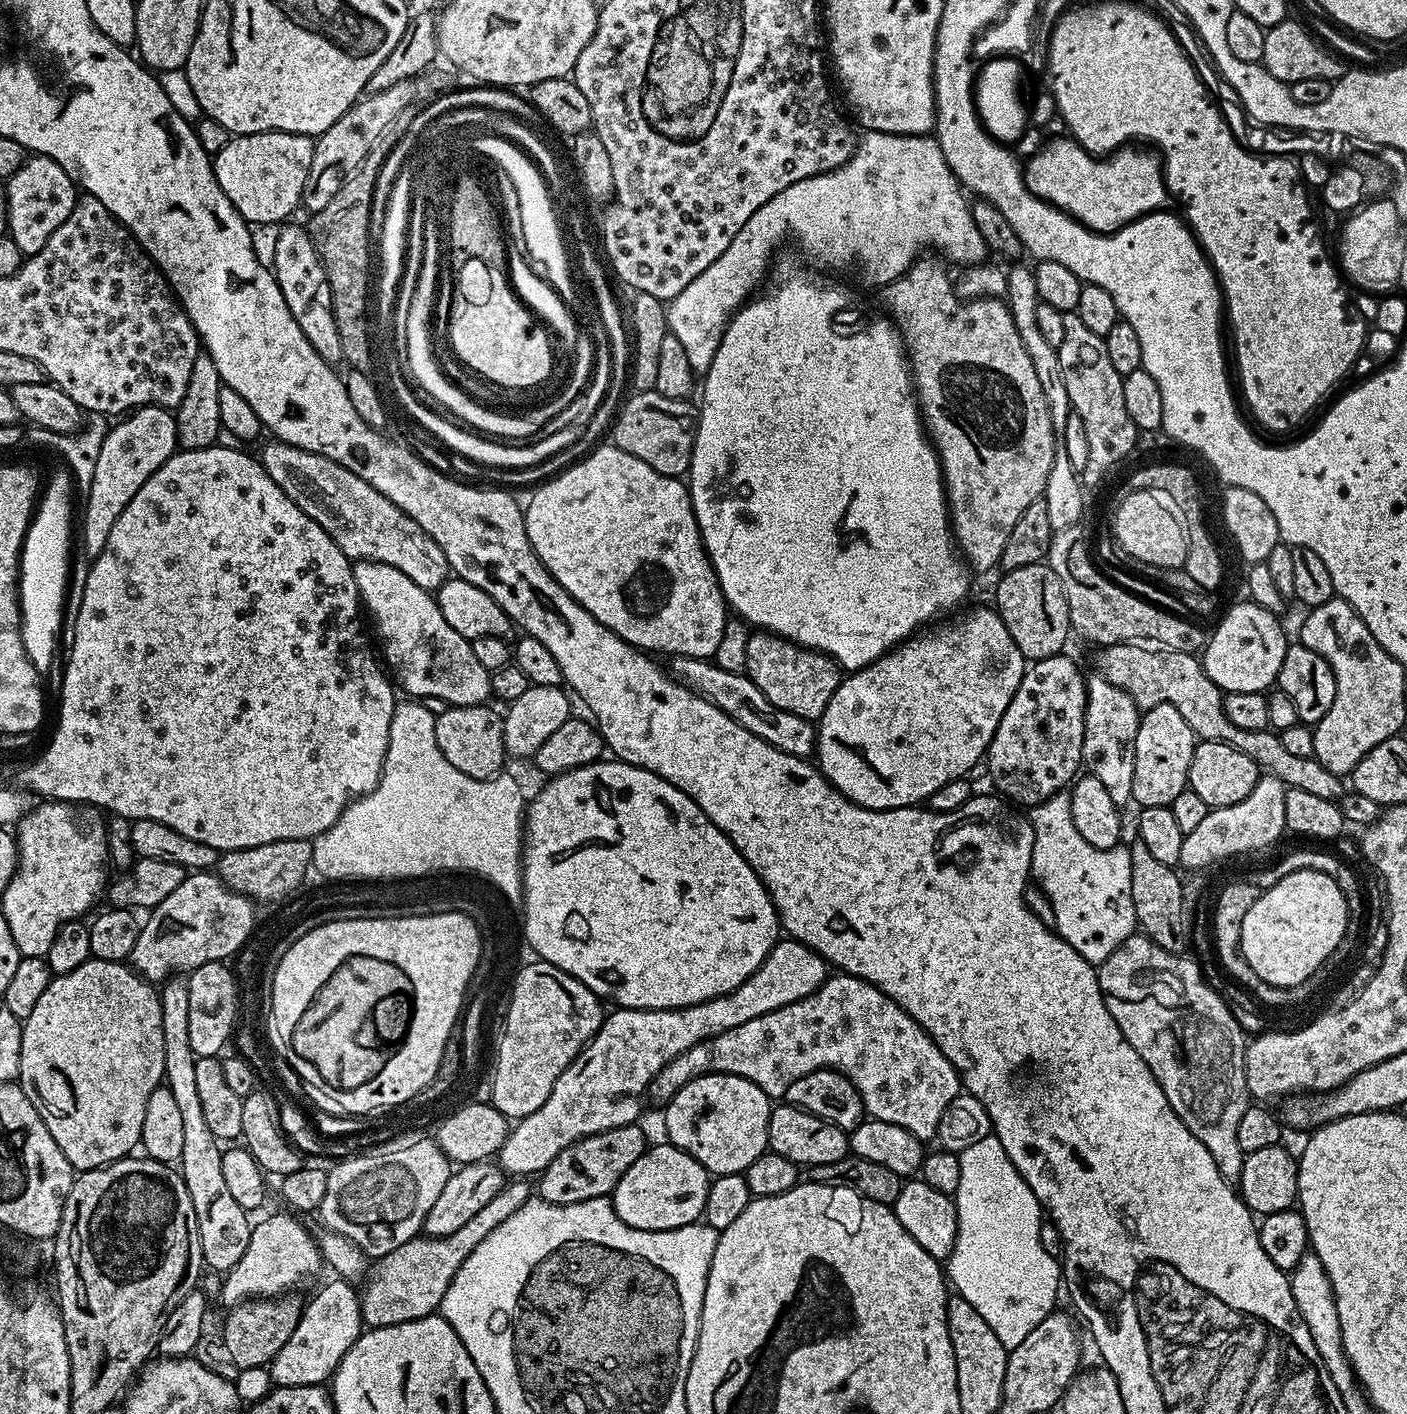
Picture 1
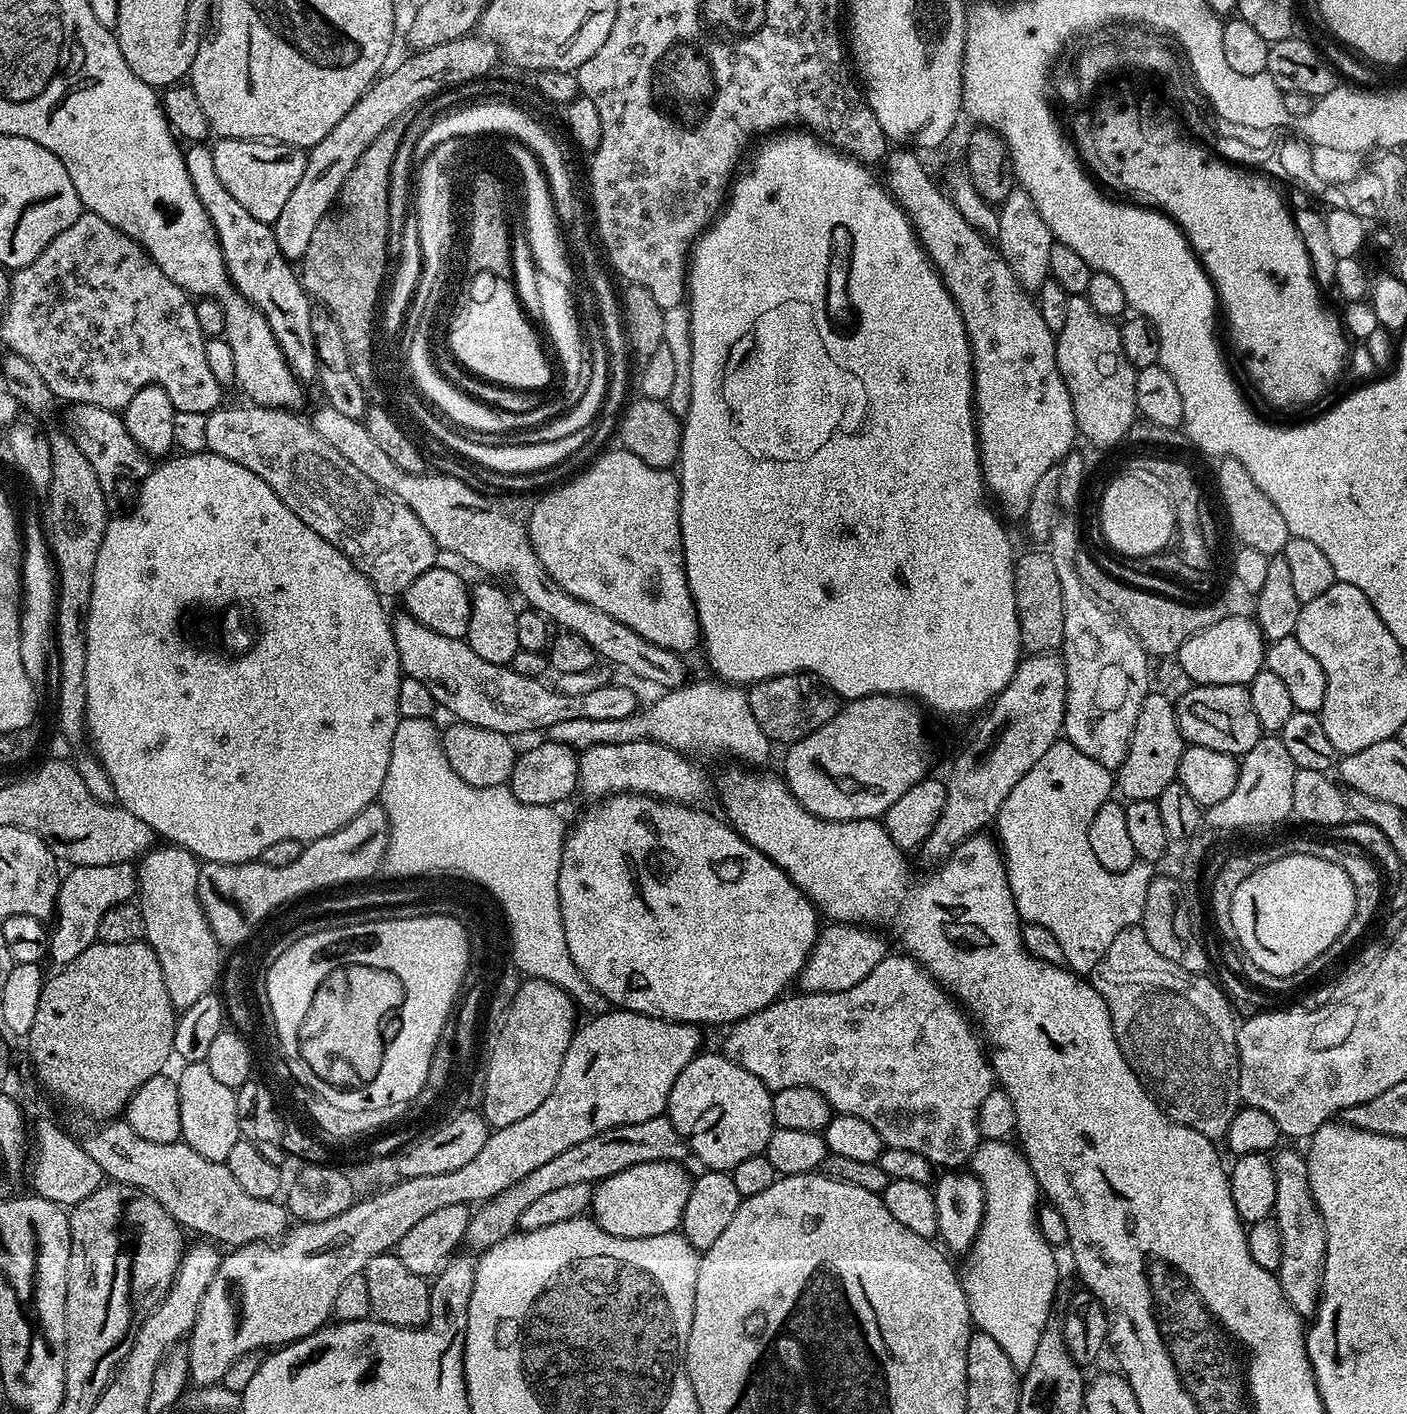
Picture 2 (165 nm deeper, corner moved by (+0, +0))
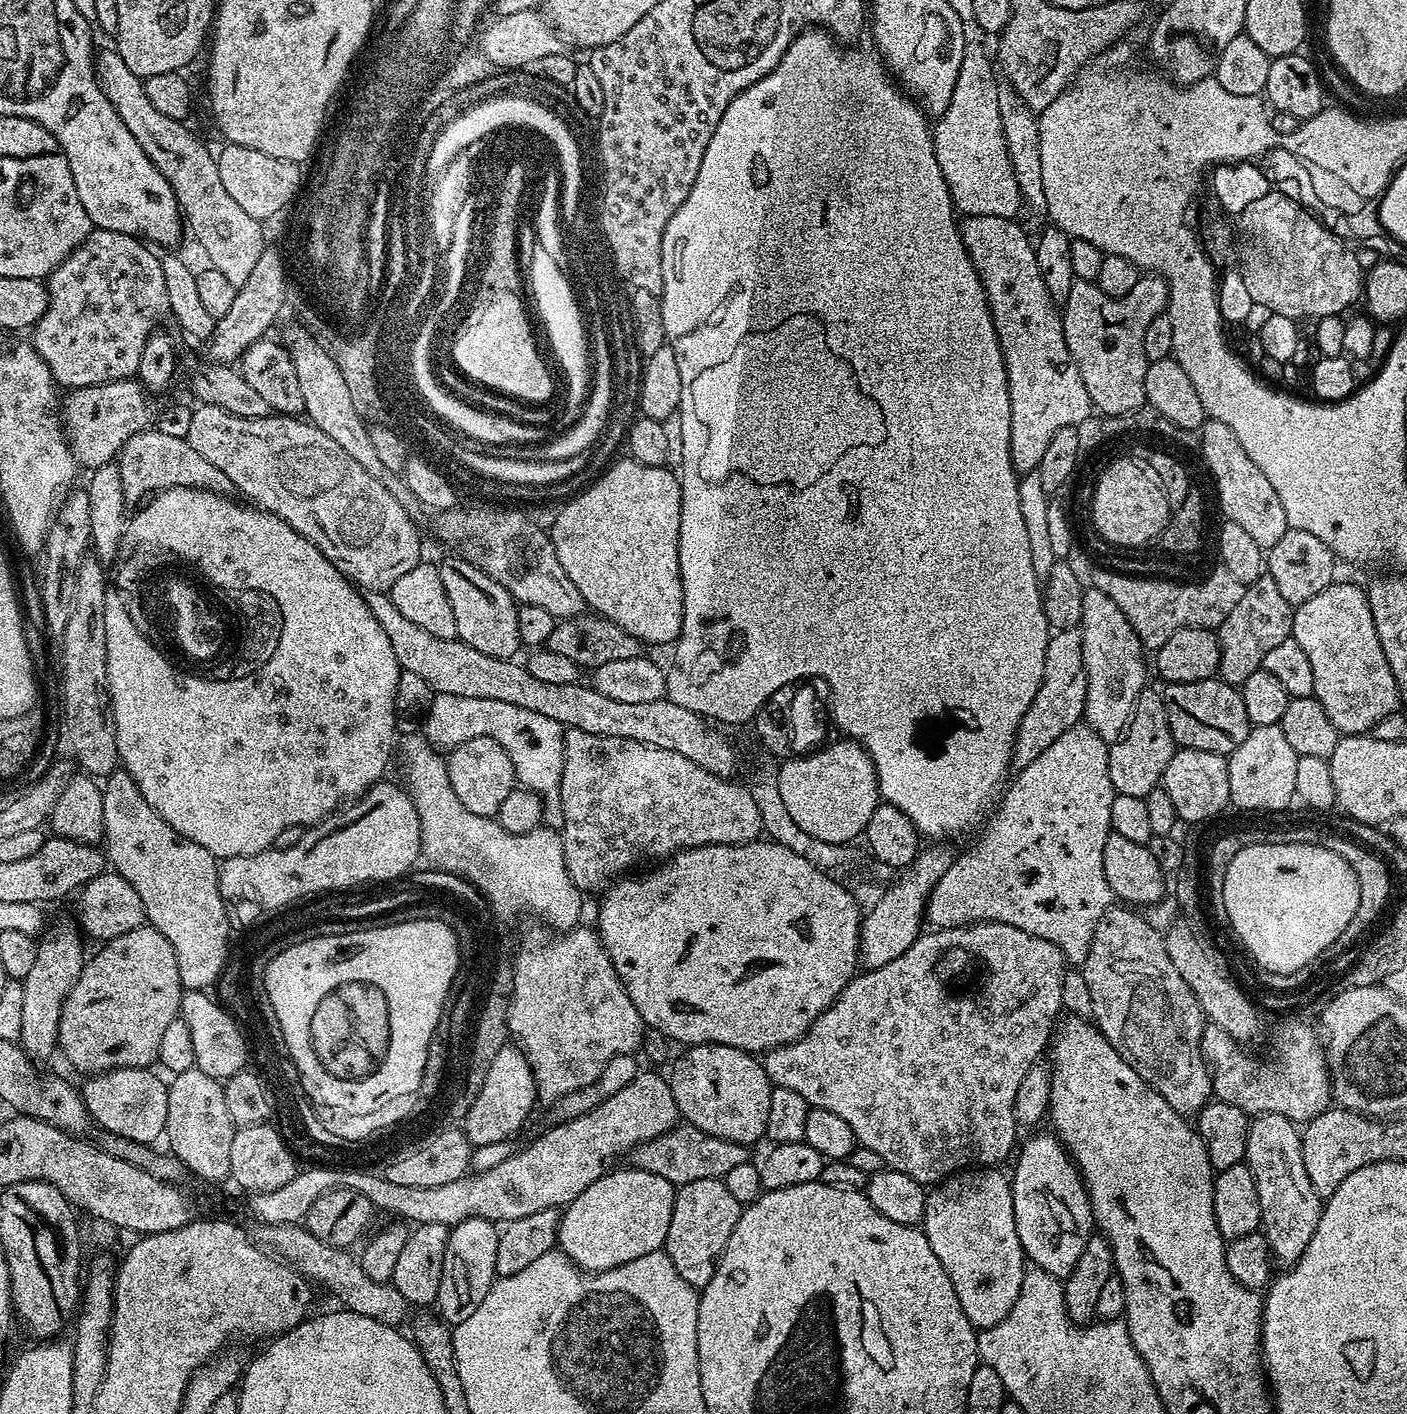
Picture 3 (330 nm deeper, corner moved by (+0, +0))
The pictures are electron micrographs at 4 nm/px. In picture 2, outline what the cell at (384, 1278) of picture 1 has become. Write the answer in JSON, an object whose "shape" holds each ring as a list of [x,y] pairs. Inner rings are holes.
{"shape":[[[667,1115],[649,1118],[647,1122],[634,1122],[626,1126],[618,1126],[614,1130],[606,1130],[602,1134],[594,1134],[594,1138],[586,1138],[586,1142],[578,1142],[578,1146],[570,1146],[570,1150],[562,1150],[550,1162],[538,1166],[526,1178],[514,1182],[502,1194],[492,1200],[486,1200],[472,1212],[470,1222],[466,1226],[464,1244],[472,1247],[471,1251],[483,1254],[487,1248],[493,1248],[498,1242],[517,1231],[522,1214],[530,1202],[543,1198],[554,1190],[562,1190],[562,1186],[578,1186],[579,1184],[597,1185],[601,1180],[610,1178],[622,1170],[630,1170],[630,1166],[642,1166],[642,1162],[684,1162],[689,1159],[688,1143],[674,1130]]]}

